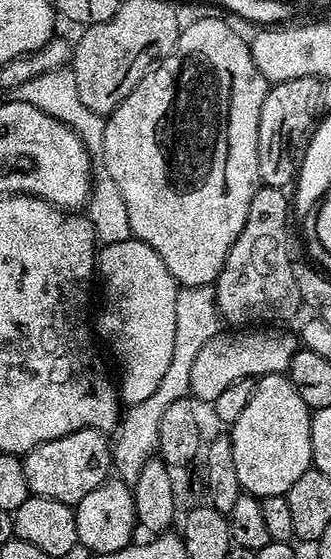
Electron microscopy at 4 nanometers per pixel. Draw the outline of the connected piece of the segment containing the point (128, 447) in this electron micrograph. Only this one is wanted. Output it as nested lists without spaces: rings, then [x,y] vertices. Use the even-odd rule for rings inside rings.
[[[214,284],[182,286],[177,295],[177,332],[173,338],[173,355],[169,368],[165,370],[161,383],[157,383],[149,399],[130,406],[122,414],[114,434],[115,441],[113,437],[113,469],[118,480],[133,483],[141,475],[141,467],[145,467],[147,460],[156,452],[161,415],[168,409],[169,403],[190,394],[189,374],[193,372],[197,351],[201,351],[201,347],[205,347],[205,343],[209,343],[209,339],[213,339],[220,331],[221,318],[219,305],[215,301]]]

